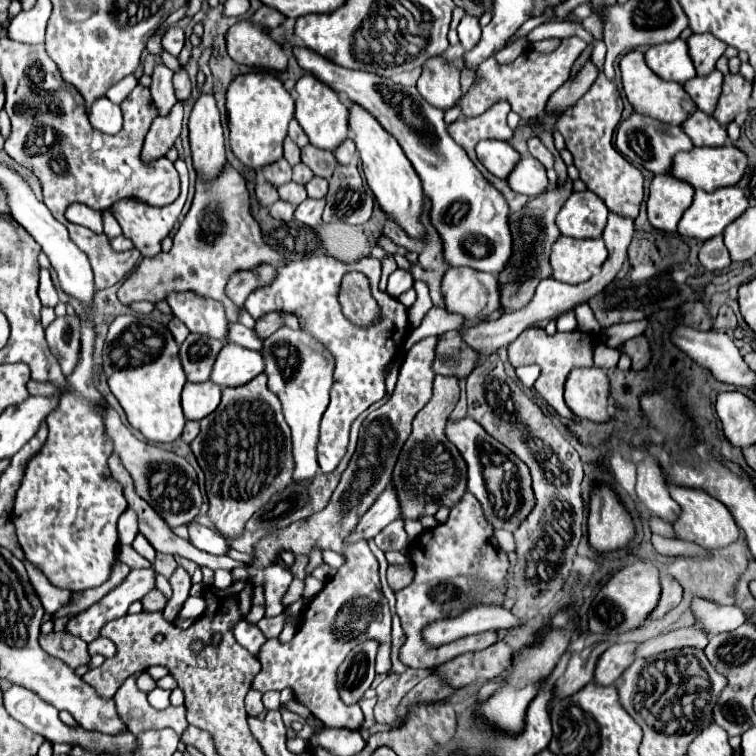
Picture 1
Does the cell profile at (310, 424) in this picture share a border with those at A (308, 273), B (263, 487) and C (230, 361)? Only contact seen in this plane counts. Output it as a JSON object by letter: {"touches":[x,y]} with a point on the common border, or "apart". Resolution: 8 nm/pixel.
{"A":{"touches":[328,392]},"B":{"touches":[285,422]},"C":{"touches":[264,360]}}

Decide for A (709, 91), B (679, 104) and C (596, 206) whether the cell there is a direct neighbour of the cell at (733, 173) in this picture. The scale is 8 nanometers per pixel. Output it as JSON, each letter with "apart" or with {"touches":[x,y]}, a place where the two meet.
{"A":"apart","B":"apart","C":"apart"}

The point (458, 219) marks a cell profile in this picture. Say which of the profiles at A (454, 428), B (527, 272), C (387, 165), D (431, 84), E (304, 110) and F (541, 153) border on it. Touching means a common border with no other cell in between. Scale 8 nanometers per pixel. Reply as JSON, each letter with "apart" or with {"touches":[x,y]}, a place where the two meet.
{"A":"apart","B":{"touches":[512,243]},"C":{"touches":[395,140]},"D":{"touches":[427,101]},"E":{"touches":[327,85]},"F":"apart"}

